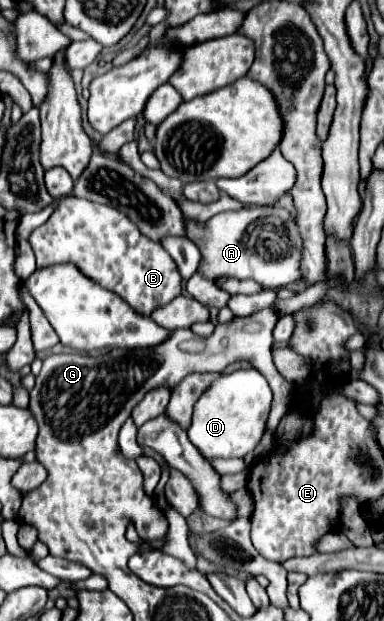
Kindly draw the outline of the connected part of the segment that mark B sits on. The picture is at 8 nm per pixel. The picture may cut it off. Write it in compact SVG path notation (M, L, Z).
M78 197L66 199L52 217L30 235L28 241L36 253L38 269L70 261L72 265L78 265L86 277L98 281L104 289L118 293L118 297L128 305L134 305L140 313L146 313L146 317L180 295L182 277L172 257L160 243L142 235L138 227L114 207Z

